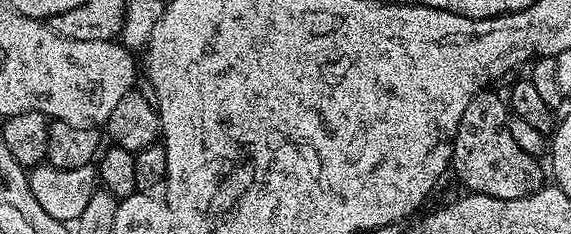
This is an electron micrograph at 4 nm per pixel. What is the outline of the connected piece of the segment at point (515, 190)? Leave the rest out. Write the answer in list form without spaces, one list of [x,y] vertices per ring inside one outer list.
[[[484,91],[469,99],[465,115],[461,115],[454,147],[451,149],[452,172],[467,193],[480,193],[497,199],[517,199],[544,188],[543,169],[533,155],[521,151],[513,139],[508,102],[492,91]]]

